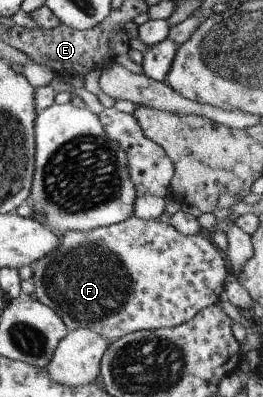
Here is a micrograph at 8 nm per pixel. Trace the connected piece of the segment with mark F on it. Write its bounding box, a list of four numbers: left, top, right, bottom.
[30,215,227,341]

